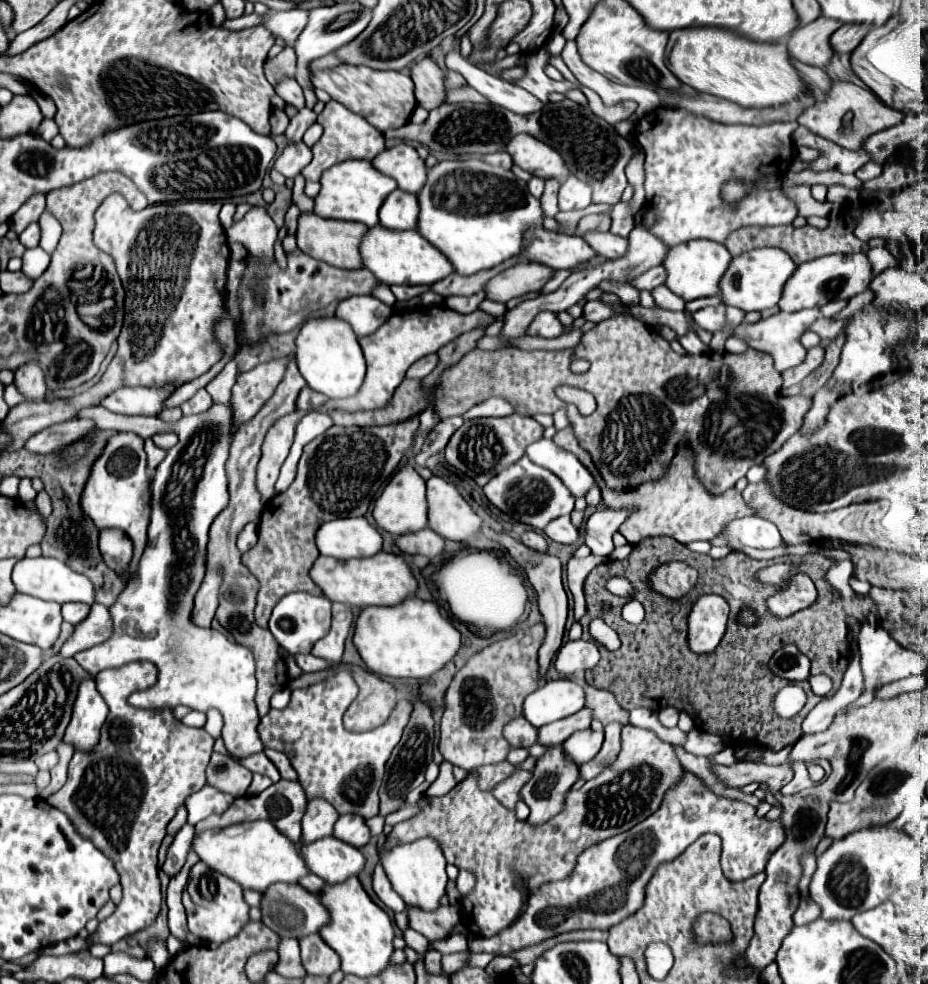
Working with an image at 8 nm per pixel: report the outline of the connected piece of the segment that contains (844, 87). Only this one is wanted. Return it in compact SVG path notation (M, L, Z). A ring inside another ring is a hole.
M836 81L822 101L804 109L804 113L798 117L798 123L802 127L810 129L812 133L826 137L846 149L858 149L858 139L862 139L862 135L872 135L874 131L892 127L892 125L900 123L902 119L904 119L904 113L886 107L872 91L852 85L852 83L846 83L846 81ZM848 111L852 113L852 127L850 127L850 135L842 135L842 119Z

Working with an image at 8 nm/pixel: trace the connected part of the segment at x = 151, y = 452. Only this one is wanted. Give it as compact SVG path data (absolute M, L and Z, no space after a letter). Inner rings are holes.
M146 439L146 453L148 453L148 473L152 475L154 469L156 469L156 465L164 459L166 451L162 451L160 447L156 447L156 445L152 443L152 439Z

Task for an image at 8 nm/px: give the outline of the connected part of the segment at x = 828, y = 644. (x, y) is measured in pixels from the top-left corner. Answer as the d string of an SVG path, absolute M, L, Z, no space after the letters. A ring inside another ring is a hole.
M654 537L644 539L642 543L634 545L632 553L624 561L610 561L602 567L596 567L586 583L584 583L584 595L588 611L580 619L580 625L584 629L582 639L592 639L588 633L588 623L592 617L600 613L602 603L612 603L610 613L600 613L602 619L620 635L620 649L618 651L606 651L606 647L600 647L602 661L598 667L590 669L586 673L586 681L594 687L608 689L616 695L618 703L624 709L634 707L646 707L646 701L650 701L650 707L674 707L674 703L680 709L688 709L694 717L696 713L696 729L714 733L720 737L726 737L726 745L736 749L748 747L748 745L762 745L772 751L780 751L788 745L794 745L802 737L802 721L810 713L810 709L816 707L816 703L822 701L822 697L814 695L808 681L802 681L800 687L806 691L806 705L804 709L790 717L782 719L774 711L774 697L782 687L792 682L782 679L769 672L768 649L782 649L782 645L794 643L810 661L812 661L812 675L828 675L836 689L840 689L844 671L848 667L850 649L848 642L848 623L846 617L854 617L858 621L868 621L870 611L874 609L874 603L868 595L854 593L852 597L838 597L834 587L824 579L826 571L836 563L836 559L818 553L808 553L800 560L797 568L789 573L789 577L798 572L808 573L808 577L814 581L818 589L818 599L808 607L802 609L786 619L778 619L768 615L764 601L770 595L770 587L762 585L754 579L756 569L764 567L766 561L756 561L746 557L744 553L732 551L728 557L720 561L710 561L708 555L692 553L682 543L668 539L668 537ZM670 561L682 561L694 569L698 569L698 581L692 587L692 591L680 599L670 599L650 585L650 575L656 567L670 563ZM612 575L624 575L632 581L636 593L632 599L640 601L646 609L646 617L640 625L630 625L620 617L620 609L624 603L628 603L628 597L616 597L604 589L604 583ZM716 593L722 595L730 605L730 621L728 621L728 635L724 635L722 643L714 653L694 653L688 647L688 613L694 601L700 595ZM750 607L760 617L760 621L752 627L738 623L738 613Z

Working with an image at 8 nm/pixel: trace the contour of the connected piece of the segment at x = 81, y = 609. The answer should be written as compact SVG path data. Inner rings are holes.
M66 603L62 605L62 617L64 621L72 623L72 625L78 625L82 623L90 613L90 607L86 607L84 603Z

